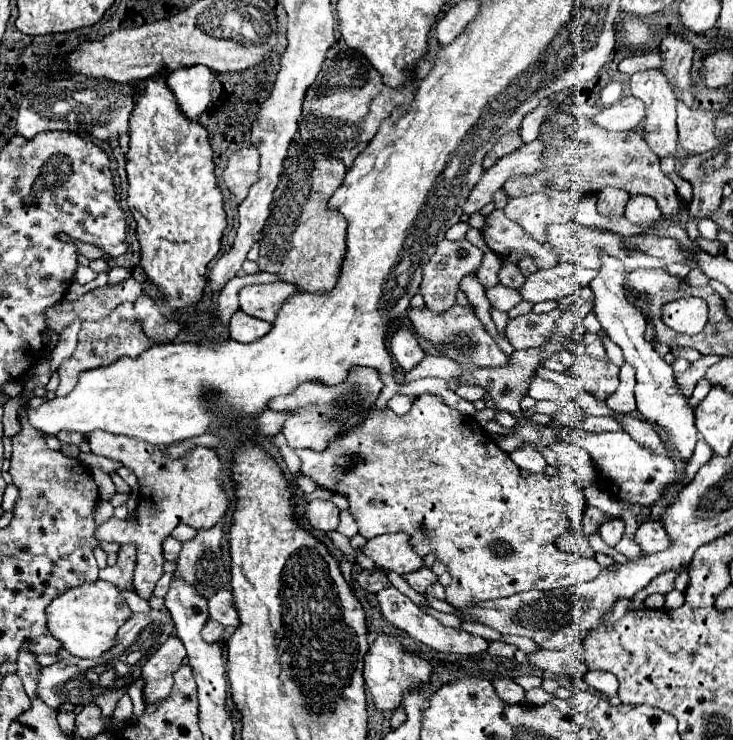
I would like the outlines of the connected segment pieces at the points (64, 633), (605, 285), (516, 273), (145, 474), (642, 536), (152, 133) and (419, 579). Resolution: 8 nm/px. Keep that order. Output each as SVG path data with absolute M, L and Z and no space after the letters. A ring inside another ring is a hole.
M91 582L65 590L47 606L49 632L63 644L63 648L81 658L97 658L115 642L119 626L131 616L129 606L111 582Z
M601 252L599 258L601 258L601 270L591 280L591 290L595 294L593 314L597 316L597 320L601 322L601 328L609 334L609 338L623 350L625 362L629 362L637 370L637 386L635 386L637 410L645 416L645 420L663 426L671 436L677 456L683 460L689 460L697 442L695 408L689 404L689 396L683 394L681 386L677 386L673 368L655 352L653 344L645 338L645 326L647 326L645 316L625 298L623 262L605 252Z
M503 262L501 270L499 270L499 282L503 286L519 288L523 280L525 280L525 276L521 274L521 270L519 270L519 266L515 262Z
M103 430L89 434L89 446L93 454L111 458L129 468L139 482L139 504L135 510L135 518L119 520L109 518L99 524L95 530L95 538L99 542L117 542L117 544L135 544L137 546L137 564L133 572L135 594L143 600L149 600L157 580L163 576L163 540L171 534L171 530L179 524L187 524L193 528L213 528L229 510L229 498L223 488L223 464L217 458L215 450L197 446L183 458L169 458L161 450L161 446L151 446L149 442L141 442L129 436L117 436Z
M645 520L635 534L635 542L645 554L655 554L669 546L669 534L665 534L665 526L659 520Z
M167 70L143 80L135 90L135 108L129 118L129 152L127 152L127 178L129 178L129 210L137 222L137 240L141 246L141 266L151 282L155 282L171 306L193 308L205 288L207 264L221 248L221 236L227 226L221 190L217 186L213 148L209 132L195 120L183 118L173 92L165 82Z
M423 566L423 568L417 570L417 572L405 574L405 580L409 582L409 586L411 586L413 590L417 590L417 592L425 592L425 590L427 590L431 584L435 584L439 578L437 578L437 574L435 574L431 568Z

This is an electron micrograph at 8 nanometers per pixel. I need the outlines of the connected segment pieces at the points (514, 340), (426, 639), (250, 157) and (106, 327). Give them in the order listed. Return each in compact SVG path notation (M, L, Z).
M551 310L547 314L525 314L511 318L505 326L505 336L513 344L515 350L525 350L533 346L541 346L549 340L555 330L555 322L561 316L561 310Z
M389 586L381 592L377 592L377 602L381 606L381 612L385 616L385 620L389 624L393 624L395 628L401 628L405 630L411 638L427 644L429 648L433 650L439 650L439 652L455 652L455 654L477 654L477 652L483 652L487 650L487 640L479 638L479 636L473 636L465 630L457 630L457 628L449 628L449 626L443 626L441 622L437 622L433 616L427 616L417 604L413 604L405 594L401 594L397 588Z
M255 146L241 148L229 158L223 176L225 176L225 184L229 186L237 202L243 202L253 182L257 182L257 170L259 170L259 154Z
M125 302L121 306L115 308L115 312L99 322L83 322L81 326L81 332L79 332L79 342L77 342L77 348L73 352L73 356L69 360L65 360L61 366L59 366L59 378L61 378L61 384L59 388L55 390L57 396L65 396L73 390L73 386L77 384L77 378L81 372L85 370L93 370L93 368L101 368L101 366L109 366L113 364L115 360L123 358L123 356L139 356L141 352L149 350L151 346L155 346L157 342L149 340L147 334L143 334L141 330L141 322L137 322L137 316L135 316L135 308L131 302Z

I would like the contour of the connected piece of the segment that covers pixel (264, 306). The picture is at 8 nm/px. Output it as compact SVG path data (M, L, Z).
M271 282L271 284L253 284L245 286L239 292L241 310L253 318L273 322L277 310L297 288L289 282Z

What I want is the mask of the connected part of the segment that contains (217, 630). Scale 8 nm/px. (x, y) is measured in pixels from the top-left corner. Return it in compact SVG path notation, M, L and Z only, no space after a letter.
M209 620L209 622L203 626L203 630L201 630L201 638L205 638L205 642L217 642L217 640L223 636L223 632L225 632L225 626Z

